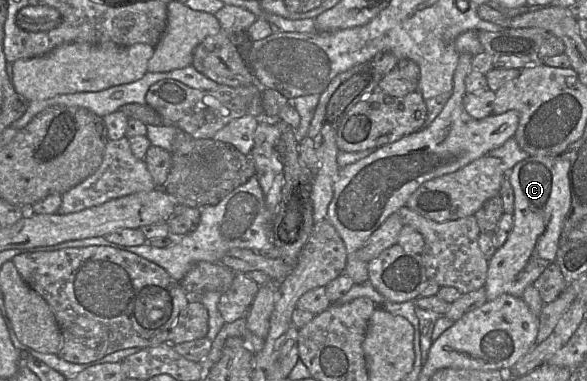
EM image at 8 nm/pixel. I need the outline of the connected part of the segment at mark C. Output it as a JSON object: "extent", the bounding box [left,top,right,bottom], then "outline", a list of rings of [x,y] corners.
{"extent":[485,156,571,301],"outline":[[[529,156],[517,163],[507,174],[514,191],[514,223],[506,242],[489,259],[485,290],[487,301],[501,294],[522,297],[525,288],[534,284],[544,270],[555,262],[560,247],[564,218],[571,205],[569,185],[570,163],[554,156]]]}

